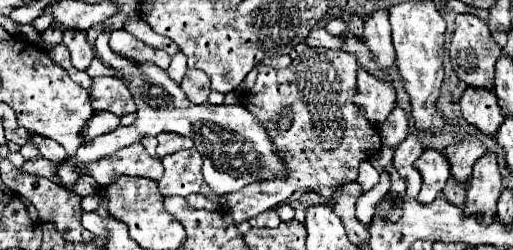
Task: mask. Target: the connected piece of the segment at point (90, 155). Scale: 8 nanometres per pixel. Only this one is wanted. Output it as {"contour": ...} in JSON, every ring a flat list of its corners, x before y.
{"contour":[[102,33,95,41,95,50,98,58,122,74,122,82,130,90,138,112,132,126,118,126,116,130,102,134,88,142,86,146,80,146,78,152,66,160,62,160,56,168,56,176,60,178,60,186,64,186,68,192,74,192,74,184,84,174,80,168,90,166,92,162,102,160,108,154,114,154,132,142,140,142,146,136,158,136,162,132,176,132,182,136,188,136,194,140,196,150,204,158,204,180,212,188,214,194,224,196,228,192,238,192,250,182,256,180,268,180,276,174,284,174,282,160,278,158,278,152,272,146,272,140,268,138,266,130,260,126,260,122,238,104,190,104,184,90,172,82,166,70,158,68,152,62,134,62,122,54,116,54,109,46,109,33]]}

